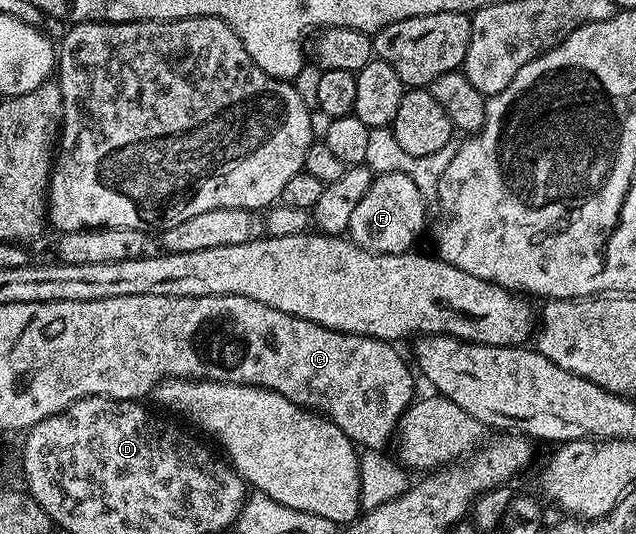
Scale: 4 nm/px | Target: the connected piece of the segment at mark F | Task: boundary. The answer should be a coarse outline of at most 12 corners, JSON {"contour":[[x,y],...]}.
{"contour":[[382,173],[351,214],[348,240],[408,253],[427,202],[407,175]]}

